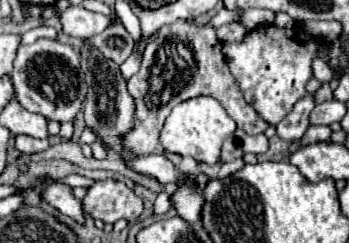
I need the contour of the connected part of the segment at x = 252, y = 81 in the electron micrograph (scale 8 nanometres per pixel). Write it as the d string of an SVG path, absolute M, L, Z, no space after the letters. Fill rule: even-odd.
M263 26L251 30L243 42L239 44L223 44L223 54L231 68L231 74L241 86L245 100L265 118L271 126L275 126L297 100L305 94L305 84L313 76L311 62L317 54L327 60L327 46L309 36L301 26L293 28L277 28L277 26Z

